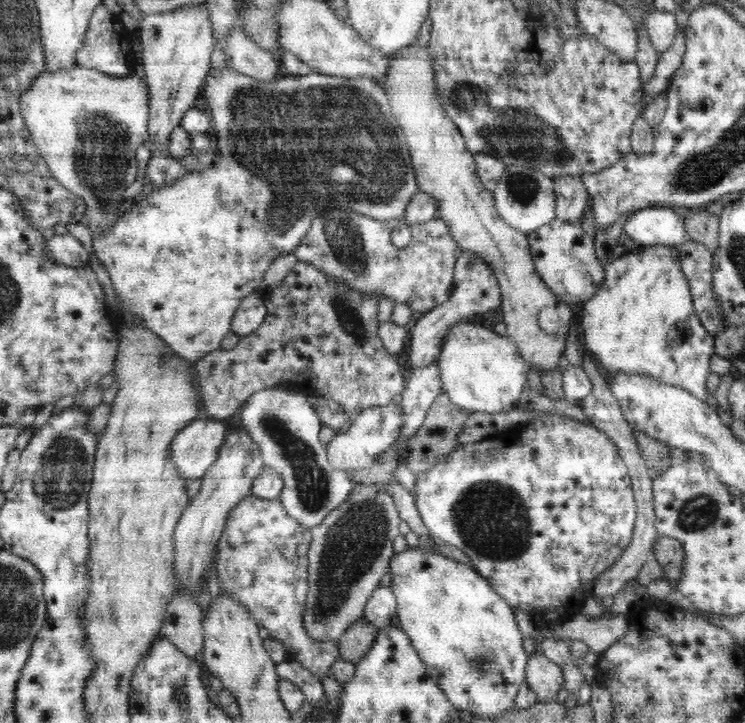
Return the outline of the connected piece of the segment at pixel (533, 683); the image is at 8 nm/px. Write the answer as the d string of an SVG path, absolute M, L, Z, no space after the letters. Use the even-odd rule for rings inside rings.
M537 652L527 660L524 682L538 695L540 702L556 699L557 692L564 687L560 667Z

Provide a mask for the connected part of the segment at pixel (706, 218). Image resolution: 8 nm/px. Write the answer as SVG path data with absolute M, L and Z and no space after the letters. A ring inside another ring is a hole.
M703 209L682 217L686 238L700 242L713 253L719 248L719 217Z

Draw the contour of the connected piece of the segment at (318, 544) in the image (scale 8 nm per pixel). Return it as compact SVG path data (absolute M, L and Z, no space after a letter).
M358 483L352 489L348 500L336 510L332 510L318 526L312 527L312 544L308 548L308 598L304 604L302 625L308 636L317 641L337 641L346 628L361 620L366 602L374 588L382 582L382 576L389 572L391 560L395 556L394 538L400 534L400 515L393 496L384 488Z

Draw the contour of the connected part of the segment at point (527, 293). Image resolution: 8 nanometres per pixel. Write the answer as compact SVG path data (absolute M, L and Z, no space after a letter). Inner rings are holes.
M414 42L399 51L389 53L387 57L388 68L382 86L389 100L391 113L400 125L406 146L408 146L416 175L416 185L420 187L420 191L432 195L434 201L438 203L436 218L442 219L448 225L452 238L460 245L460 248L464 252L482 257L494 272L503 299L500 307L504 315L503 322L506 324L507 337L516 344L522 359L534 371L541 372L541 374L554 371L558 366L562 366L561 363L564 363L563 355L567 348L566 337L571 330L574 317L572 308L569 303L556 297L540 278L533 263L526 233L517 232L514 227L506 224L498 214L493 191L489 191L479 179L473 153L466 147L466 141L464 141L462 133L458 131L456 123L446 115L444 105L440 105L440 99L435 92L437 82L436 77L434 77L434 55L432 55L432 51L428 47L418 46ZM546 308L557 311L560 317L559 330L540 326L540 314Z

